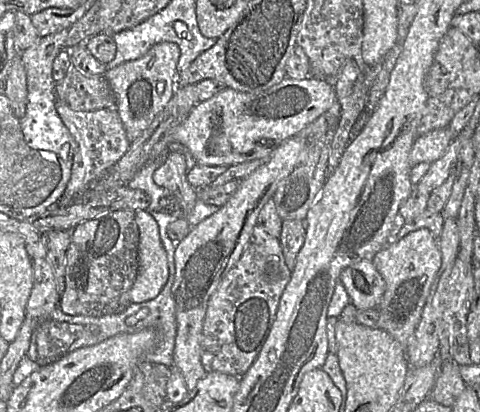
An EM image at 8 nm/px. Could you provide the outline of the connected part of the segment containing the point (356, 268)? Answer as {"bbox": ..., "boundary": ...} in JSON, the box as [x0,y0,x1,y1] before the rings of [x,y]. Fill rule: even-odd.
{"bbox":[340,259,385,310],"boundary":[[[370,259],[342,270],[340,282],[357,310],[377,309],[385,292],[385,282]]]}

